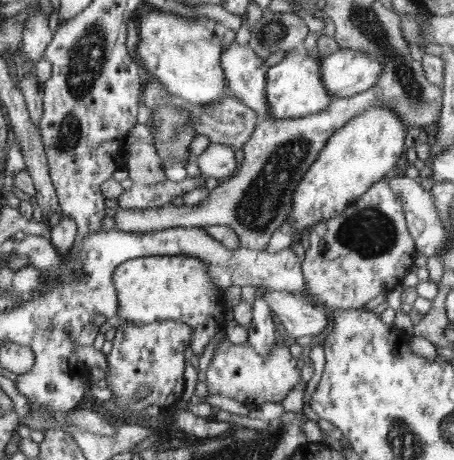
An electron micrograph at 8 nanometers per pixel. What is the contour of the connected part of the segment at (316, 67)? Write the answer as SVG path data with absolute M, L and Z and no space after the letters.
M304 48L292 50L279 64L268 68L267 106L275 120L303 118L326 110L334 101L322 80L322 58Z

